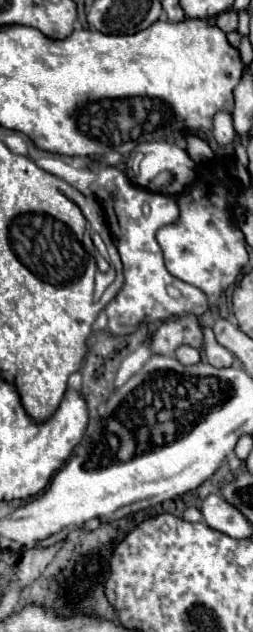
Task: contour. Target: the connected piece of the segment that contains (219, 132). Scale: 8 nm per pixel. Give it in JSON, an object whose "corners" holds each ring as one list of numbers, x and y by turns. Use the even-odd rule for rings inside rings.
{"corners":[[216,113,214,117,214,139,218,143,218,147,228,147,234,143,236,133,232,127,232,117,228,113]]}

